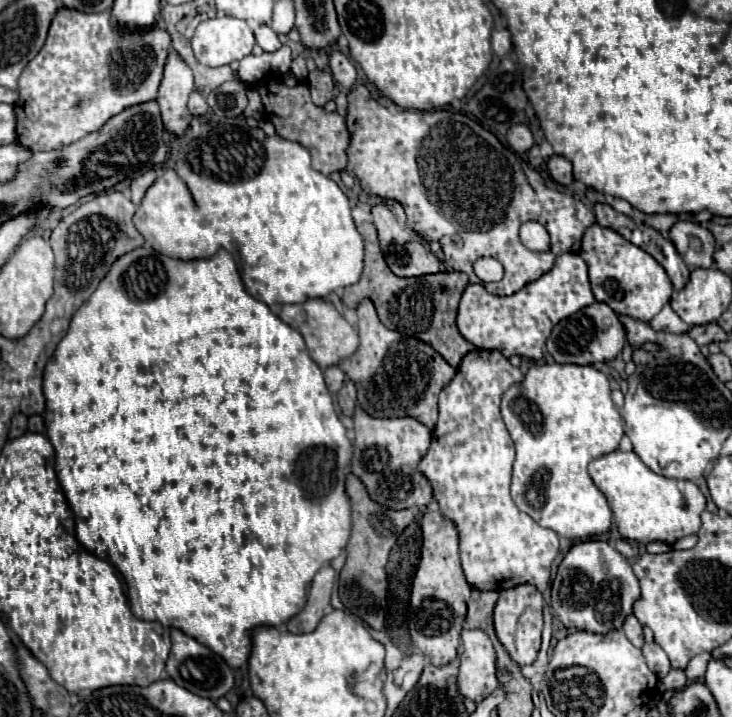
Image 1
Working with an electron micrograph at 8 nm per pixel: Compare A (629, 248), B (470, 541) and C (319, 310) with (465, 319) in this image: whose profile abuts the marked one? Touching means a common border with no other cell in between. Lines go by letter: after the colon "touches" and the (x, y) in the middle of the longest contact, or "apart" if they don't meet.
A: touches (588, 276)
B: touches (492, 349)
C: apart

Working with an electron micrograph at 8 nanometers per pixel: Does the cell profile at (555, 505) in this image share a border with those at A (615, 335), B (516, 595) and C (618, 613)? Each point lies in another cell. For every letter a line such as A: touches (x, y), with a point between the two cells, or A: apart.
A: touches (573, 363)
B: apart
C: touches (582, 540)

